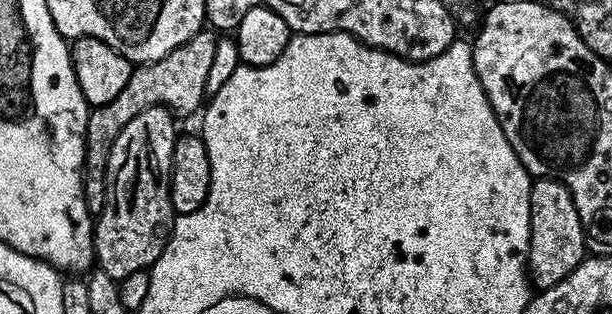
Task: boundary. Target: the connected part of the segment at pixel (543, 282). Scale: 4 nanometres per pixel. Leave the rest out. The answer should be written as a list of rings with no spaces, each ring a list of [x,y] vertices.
[[[536,178],[531,184],[531,232],[526,261],[530,282],[539,289],[557,285],[584,258],[583,226],[569,189],[556,179]]]

